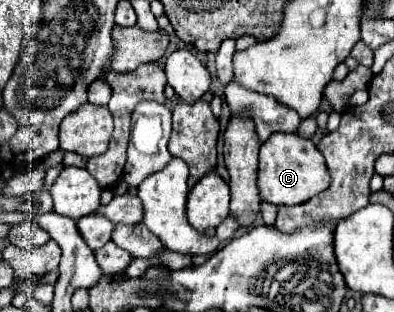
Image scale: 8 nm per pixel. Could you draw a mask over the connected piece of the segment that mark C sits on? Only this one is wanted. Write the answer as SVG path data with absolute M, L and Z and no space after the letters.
M273 133L261 145L257 167L257 189L261 201L273 205L297 205L321 193L327 185L329 185L329 173L323 155L317 151L311 139L303 139L299 135Z

